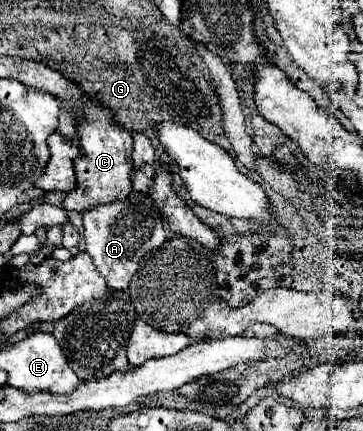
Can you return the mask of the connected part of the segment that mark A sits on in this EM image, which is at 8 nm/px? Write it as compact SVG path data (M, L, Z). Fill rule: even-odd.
M135 190L125 202L117 200L113 204L97 206L95 210L83 212L81 216L85 226L85 250L91 254L99 274L105 278L107 288L113 292L127 290L133 274L139 268L139 260L149 250L165 242L163 216L159 206L151 196L139 196Z

